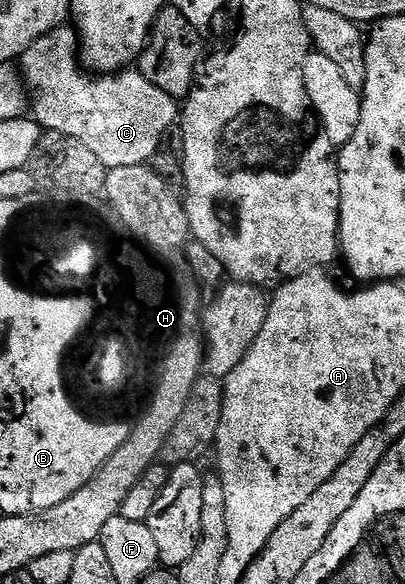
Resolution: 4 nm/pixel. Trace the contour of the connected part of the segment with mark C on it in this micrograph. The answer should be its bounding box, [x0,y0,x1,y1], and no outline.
[20,24,180,170]

